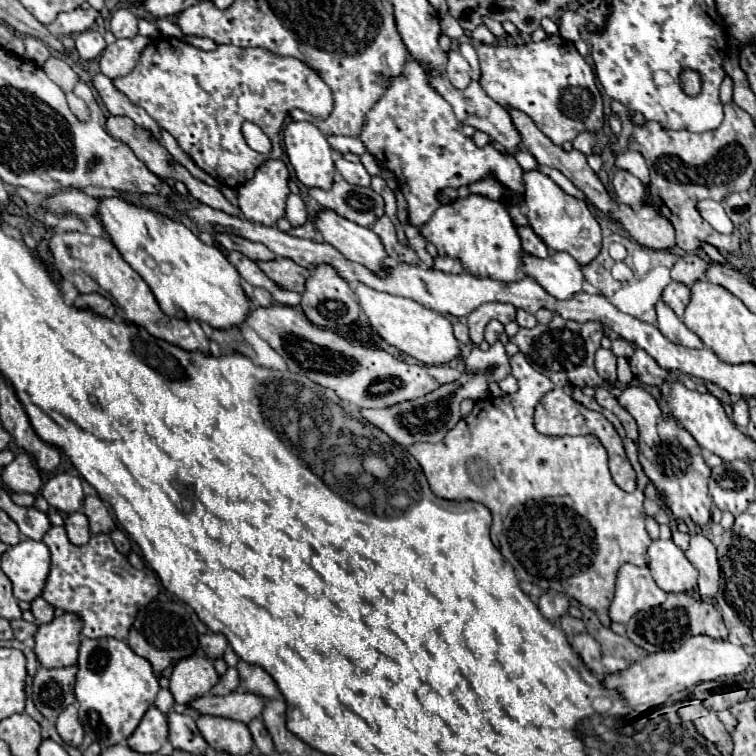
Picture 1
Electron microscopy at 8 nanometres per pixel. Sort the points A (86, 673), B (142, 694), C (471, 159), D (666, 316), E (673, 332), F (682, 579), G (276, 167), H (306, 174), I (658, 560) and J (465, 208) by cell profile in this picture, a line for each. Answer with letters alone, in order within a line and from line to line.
A B
C
D E
F I
G
H
J

